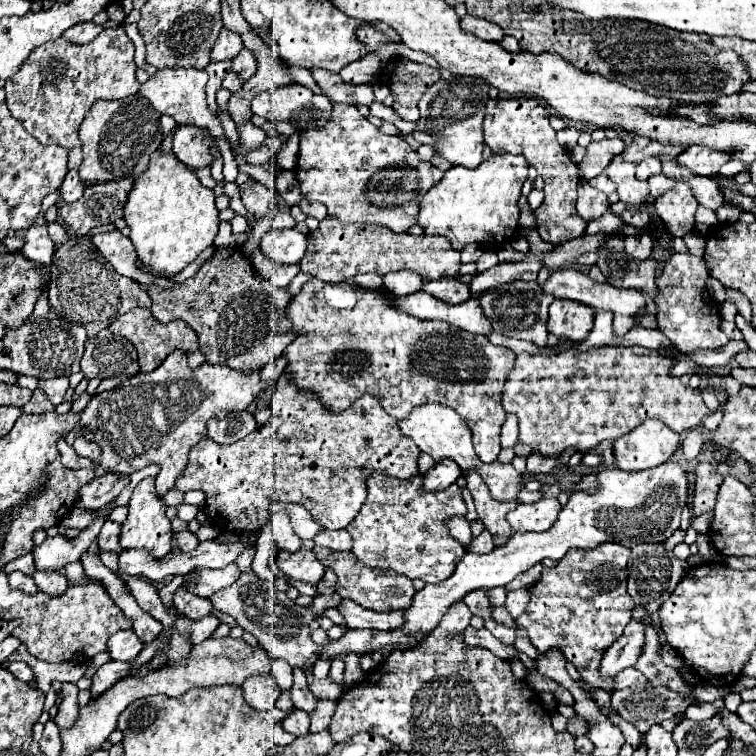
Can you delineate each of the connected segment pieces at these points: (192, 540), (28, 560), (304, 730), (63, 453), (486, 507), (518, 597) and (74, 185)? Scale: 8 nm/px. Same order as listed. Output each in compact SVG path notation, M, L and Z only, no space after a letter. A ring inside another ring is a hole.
M176 532L174 540L178 542L178 546L180 546L182 552L192 552L198 546L198 538L192 532Z
M26 554L26 556L22 556L22 558L16 558L14 562L10 562L6 568L4 568L8 574L10 572L16 572L16 570L20 570L20 572L24 572L24 574L34 574L34 558L32 558L32 554Z
M294 710L286 716L284 730L294 736L306 736L310 732L310 716L304 710Z
M66 438L58 440L58 450L60 450L60 460L64 462L66 468L72 468L72 470L80 470L80 468L94 468L92 460L88 458L82 458L74 452L74 448L66 442Z
M474 470L466 472L468 490L474 498L474 506L478 512L478 518L484 522L486 530L490 530L494 536L506 536L510 538L512 528L506 520L506 514L518 504L518 502L498 502L492 498L488 486L482 482L480 474Z
M512 590L512 592L508 592L508 598L506 598L504 606L512 614L512 618L518 618L518 614L522 614L522 610L526 610L528 600L530 600L528 590Z
M70 170L70 172L66 174L66 178L64 178L62 186L60 186L62 200L64 200L64 202L74 202L74 200L82 198L84 188L86 188L86 186L84 186L84 182L80 180L78 170Z

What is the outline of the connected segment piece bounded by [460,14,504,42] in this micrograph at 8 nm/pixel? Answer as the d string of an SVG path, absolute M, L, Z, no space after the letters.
M466 14L460 20L460 26L462 26L462 30L466 30L466 32L470 32L470 34L482 38L482 40L488 40L488 42L498 42L504 36L500 26L494 26L488 20L482 20L482 18L476 18L476 16L470 16L470 14Z

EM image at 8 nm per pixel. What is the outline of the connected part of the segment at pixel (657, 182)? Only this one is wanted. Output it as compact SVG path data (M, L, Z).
M656 174L656 176L652 176L650 180L648 180L648 184L650 184L650 196L652 198L658 198L660 194L664 194L664 192L668 192L674 184L676 184L676 180L672 180L672 178L668 178L666 174Z

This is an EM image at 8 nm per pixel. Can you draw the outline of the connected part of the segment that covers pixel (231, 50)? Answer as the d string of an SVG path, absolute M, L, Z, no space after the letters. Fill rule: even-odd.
M222 28L214 48L212 48L212 62L220 62L220 60L232 60L234 54L238 54L238 50L242 50L242 38L238 32L230 32L226 28Z

